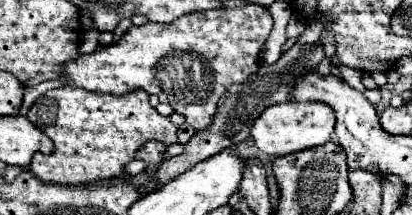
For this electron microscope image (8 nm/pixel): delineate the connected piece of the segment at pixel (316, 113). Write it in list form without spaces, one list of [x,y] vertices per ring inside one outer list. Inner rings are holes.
[[[306,101],[306,103],[278,103],[272,107],[266,107],[260,117],[254,121],[250,135],[260,151],[264,151],[270,157],[282,157],[288,153],[296,153],[308,147],[318,147],[330,141],[330,135],[334,131],[334,109],[330,105],[320,101]]]

